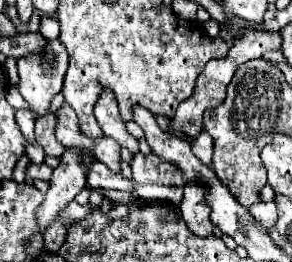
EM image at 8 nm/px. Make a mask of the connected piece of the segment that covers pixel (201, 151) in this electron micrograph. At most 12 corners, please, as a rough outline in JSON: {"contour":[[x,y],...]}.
{"contour":[[202,132],[192,146],[194,156],[202,164],[212,160],[210,134]]}

